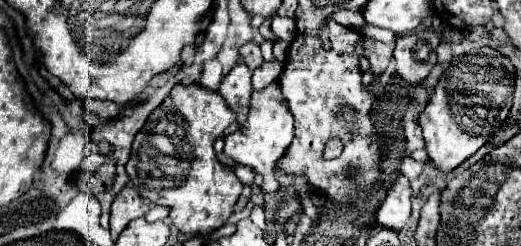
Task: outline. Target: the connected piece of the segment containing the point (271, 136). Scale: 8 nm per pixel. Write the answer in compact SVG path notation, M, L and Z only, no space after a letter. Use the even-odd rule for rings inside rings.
M273 82L267 88L253 92L251 96L251 108L249 108L249 118L245 126L241 126L237 132L225 136L225 156L231 158L237 164L249 166L253 172L263 176L263 190L275 192L279 190L279 184L273 176L273 168L277 160L285 154L293 140L293 114L289 108L283 104L283 96L279 90L279 84Z

